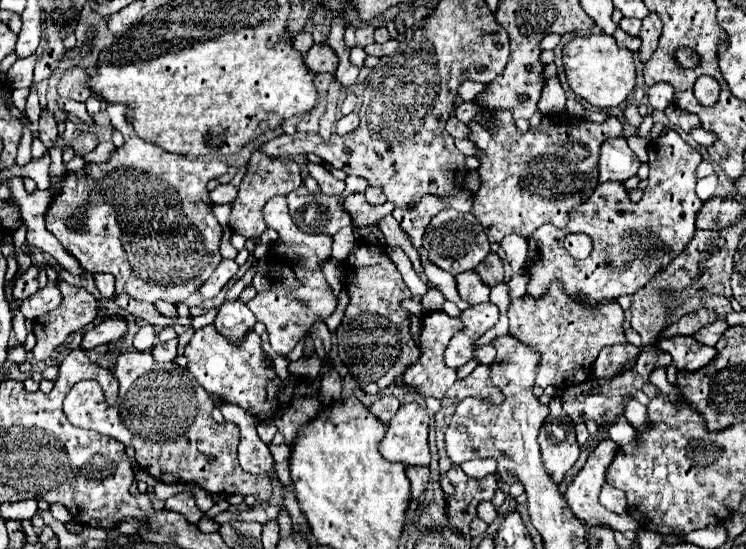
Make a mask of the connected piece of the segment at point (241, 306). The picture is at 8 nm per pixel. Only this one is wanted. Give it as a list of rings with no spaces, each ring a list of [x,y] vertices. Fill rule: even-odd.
[[[239,298],[225,302],[215,318],[215,328],[221,334],[225,334],[233,344],[239,344],[241,338],[253,328],[253,324],[255,324],[253,312]]]

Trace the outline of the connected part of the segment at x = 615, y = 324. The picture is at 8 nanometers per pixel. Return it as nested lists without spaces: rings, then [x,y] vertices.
[[[551,284],[545,298],[533,300],[531,296],[523,296],[513,300],[509,310],[509,332],[517,336],[529,348],[537,348],[541,356],[537,364],[535,384],[547,388],[549,384],[563,390],[575,384],[585,382],[591,374],[591,364],[597,354],[609,344],[625,344],[625,328],[623,328],[623,310],[615,302],[603,302],[597,310],[585,308],[569,300],[569,296],[561,290],[561,284]]]

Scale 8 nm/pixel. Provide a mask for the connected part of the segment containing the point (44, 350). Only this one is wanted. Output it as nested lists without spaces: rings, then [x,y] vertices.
[[[57,282],[57,288],[61,290],[63,300],[51,312],[53,320],[51,316],[43,318],[47,322],[37,320],[37,346],[31,350],[33,358],[37,360],[49,360],[53,350],[59,348],[71,332],[77,332],[95,322],[99,312],[97,298],[89,290],[67,282]]]

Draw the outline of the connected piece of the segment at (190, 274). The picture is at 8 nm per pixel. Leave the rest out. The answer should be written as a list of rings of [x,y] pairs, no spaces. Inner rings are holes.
[[[103,104],[109,118],[111,118],[111,124],[123,134],[125,138],[125,144],[117,150],[113,150],[113,154],[109,156],[107,162],[103,164],[85,164],[85,168],[81,172],[67,172],[61,180],[61,188],[57,190],[53,202],[49,204],[47,212],[45,212],[45,224],[47,224],[47,230],[63,244],[63,248],[73,254],[79,264],[95,274],[95,272],[111,272],[115,276],[115,294],[129,294],[131,298],[135,300],[141,300],[141,302],[151,302],[155,304],[157,300],[165,300],[165,302],[171,302],[171,304],[179,304],[183,302],[185,298],[189,298],[193,292],[197,292],[201,288],[201,284],[207,282],[207,278],[213,274],[213,270],[217,268],[219,260],[221,260],[221,252],[219,252],[219,244],[221,244],[221,224],[217,222],[217,218],[213,216],[213,206],[211,206],[211,200],[209,200],[209,190],[207,190],[207,182],[213,180],[213,178],[219,178],[227,172],[227,164],[221,162],[221,160],[189,160],[187,156],[181,156],[181,154],[171,154],[171,152],[165,152],[161,146],[153,144],[153,142],[145,142],[137,136],[137,132],[133,132],[133,124],[129,124],[129,118],[127,118],[127,108],[125,104]]]

